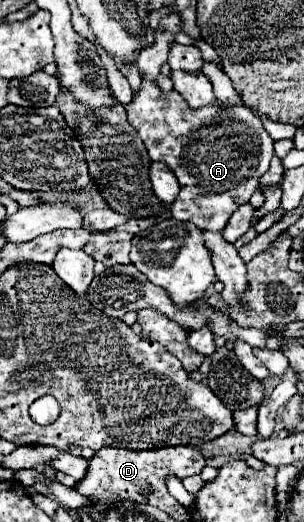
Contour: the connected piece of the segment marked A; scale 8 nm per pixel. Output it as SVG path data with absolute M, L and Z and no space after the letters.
M141 86L133 100L125 106L129 124L139 132L141 140L147 146L149 158L155 162L163 162L179 180L181 192L171 206L171 216L177 220L189 220L197 228L207 232L223 232L223 226L243 202L247 202L257 188L259 176L263 176L273 158L273 140L263 128L261 120L247 108L225 108L221 102L215 106L203 106L193 110L183 102L177 90L161 92L159 86Z

